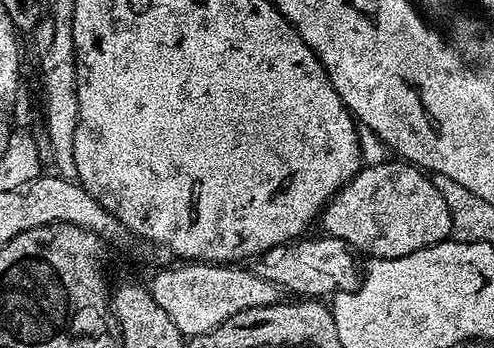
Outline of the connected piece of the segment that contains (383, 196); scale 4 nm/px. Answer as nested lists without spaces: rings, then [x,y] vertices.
[[[387,159],[378,165],[365,165],[357,170],[357,173],[336,195],[329,200],[328,205],[321,211],[319,225],[322,225],[324,232],[335,239],[343,239],[349,244],[350,249],[358,254],[366,253],[369,259],[399,259],[403,255],[411,255],[411,251],[419,251],[423,247],[431,247],[435,243],[443,243],[450,240],[453,228],[451,227],[451,211],[447,211],[447,201],[439,191],[434,178],[424,169],[417,168],[416,165],[409,164],[408,161],[400,159]]]

